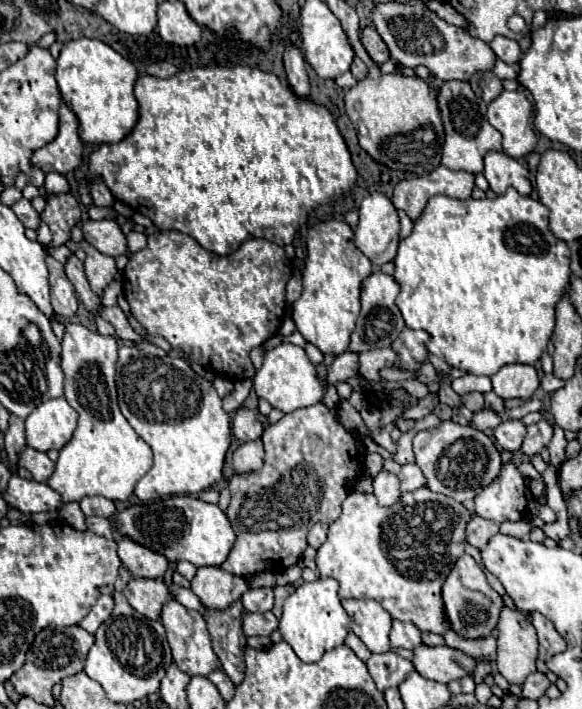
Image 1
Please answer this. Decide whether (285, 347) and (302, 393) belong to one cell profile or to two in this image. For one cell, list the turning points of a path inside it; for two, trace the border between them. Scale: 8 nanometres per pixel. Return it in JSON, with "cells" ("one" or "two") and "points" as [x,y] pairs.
{"cells":"one","points":[[306,386]]}

